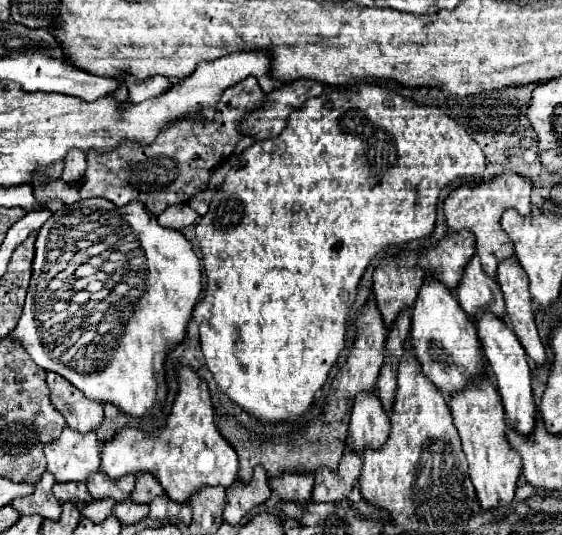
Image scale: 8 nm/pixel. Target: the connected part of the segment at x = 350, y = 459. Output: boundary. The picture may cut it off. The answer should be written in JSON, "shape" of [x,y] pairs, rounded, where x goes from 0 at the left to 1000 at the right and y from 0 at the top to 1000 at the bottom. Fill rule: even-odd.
{"shape":[[[612,849],[605,860],[605,871],[598,882],[587,882],[584,875],[566,875],[555,938],[605,938],[609,931],[619,931],[626,912],[633,908],[644,882],[644,860],[633,856],[633,849]]]}

